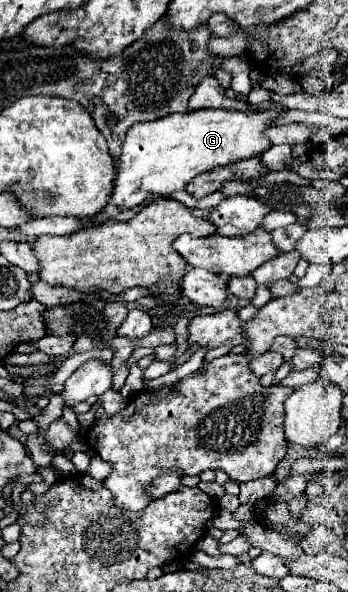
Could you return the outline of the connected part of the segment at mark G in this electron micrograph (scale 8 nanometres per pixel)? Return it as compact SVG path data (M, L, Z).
M251 108L247 112L237 110L197 110L187 114L171 114L159 118L155 122L139 122L129 128L127 138L123 142L123 154L117 160L117 176L115 176L115 190L111 202L121 208L133 208L143 204L149 196L167 196L175 190L183 190L189 180L197 174L233 164L237 160L249 160L257 154L263 154L273 144L265 138L265 130L281 116L277 110L257 110Z

